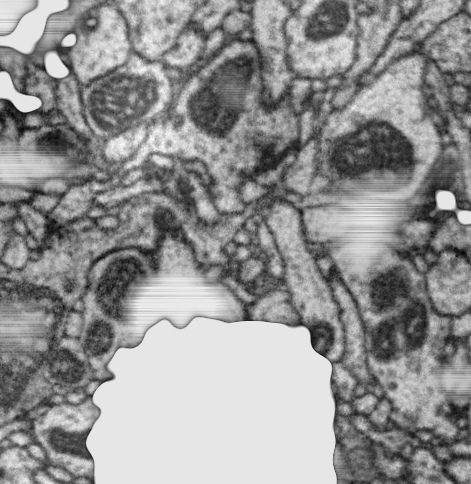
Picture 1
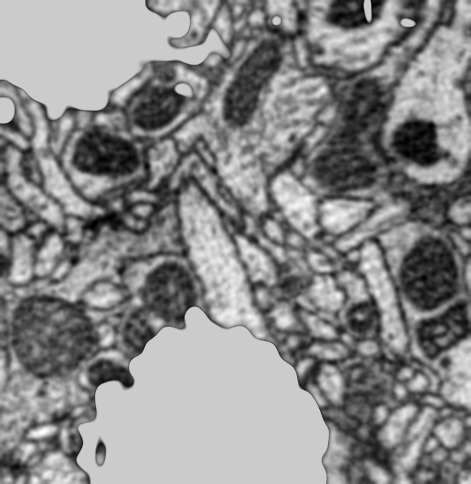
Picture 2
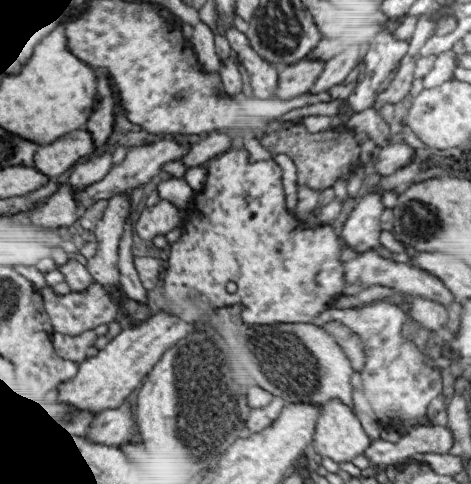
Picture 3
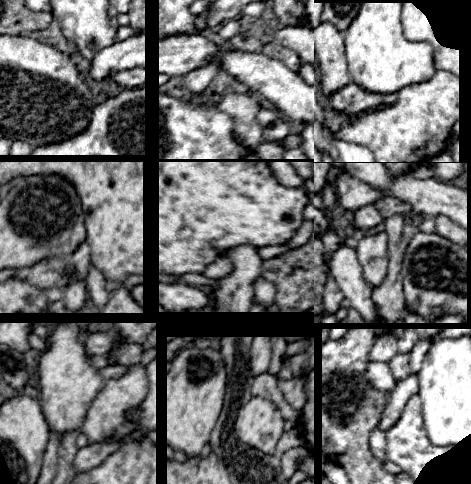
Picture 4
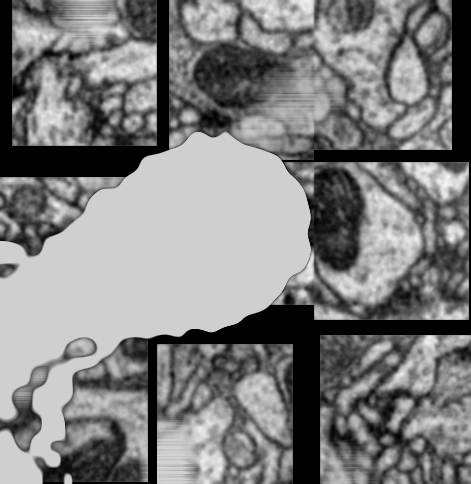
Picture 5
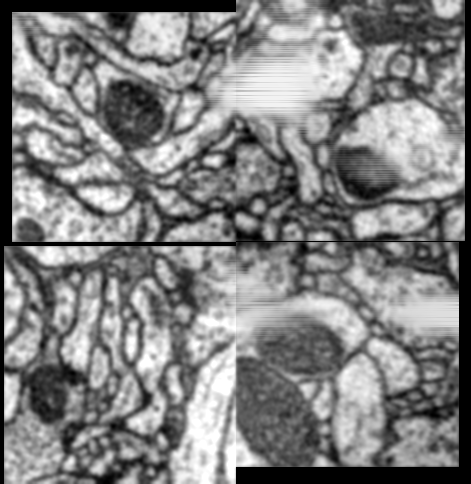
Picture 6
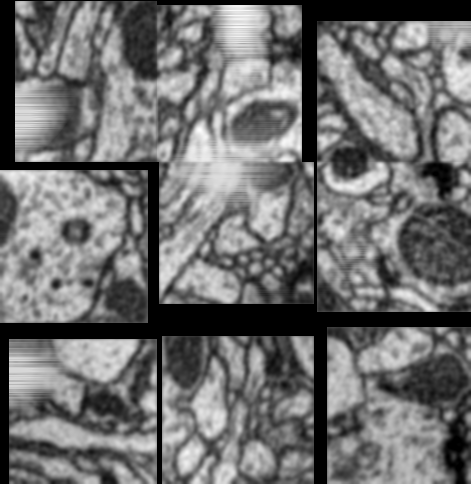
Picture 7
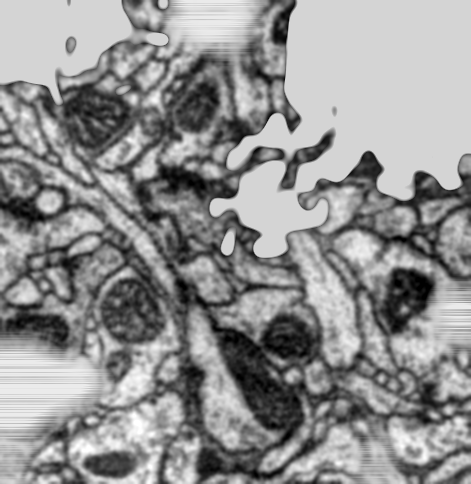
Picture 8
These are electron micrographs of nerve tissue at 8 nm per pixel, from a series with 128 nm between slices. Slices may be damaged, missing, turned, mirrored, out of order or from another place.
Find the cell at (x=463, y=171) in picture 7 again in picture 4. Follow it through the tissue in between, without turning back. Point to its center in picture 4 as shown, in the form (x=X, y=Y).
(x=407, y=386)

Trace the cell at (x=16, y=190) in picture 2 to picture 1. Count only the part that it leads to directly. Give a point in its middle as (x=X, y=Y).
(x=39, y=225)

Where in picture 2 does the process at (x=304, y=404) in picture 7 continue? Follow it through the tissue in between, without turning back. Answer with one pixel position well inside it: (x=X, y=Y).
(x=51, y=250)

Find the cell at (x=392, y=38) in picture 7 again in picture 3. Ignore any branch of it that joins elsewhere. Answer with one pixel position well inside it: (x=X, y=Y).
(x=362, y=228)

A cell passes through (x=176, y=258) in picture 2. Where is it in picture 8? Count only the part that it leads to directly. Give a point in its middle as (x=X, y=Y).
(x=138, y=331)

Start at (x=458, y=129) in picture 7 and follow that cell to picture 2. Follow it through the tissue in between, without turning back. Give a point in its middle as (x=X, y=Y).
(x=338, y=213)

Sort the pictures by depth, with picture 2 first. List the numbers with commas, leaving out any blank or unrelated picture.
2, 1, 8, 5, 6, 3, 4, 7

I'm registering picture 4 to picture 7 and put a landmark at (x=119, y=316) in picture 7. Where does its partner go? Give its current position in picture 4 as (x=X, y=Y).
(x=207, y=296)

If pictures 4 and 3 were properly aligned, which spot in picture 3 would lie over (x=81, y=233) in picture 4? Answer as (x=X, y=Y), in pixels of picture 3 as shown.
(x=301, y=329)

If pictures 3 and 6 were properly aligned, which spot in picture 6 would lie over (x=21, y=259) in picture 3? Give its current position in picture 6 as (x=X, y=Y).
(x=57, y=456)

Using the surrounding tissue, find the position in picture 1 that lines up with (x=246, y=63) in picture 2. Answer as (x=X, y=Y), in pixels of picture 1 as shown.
(x=231, y=61)

